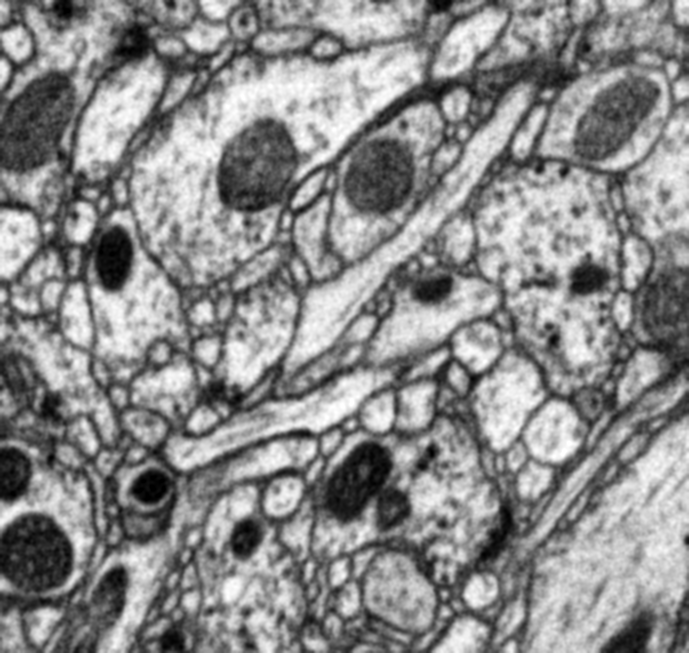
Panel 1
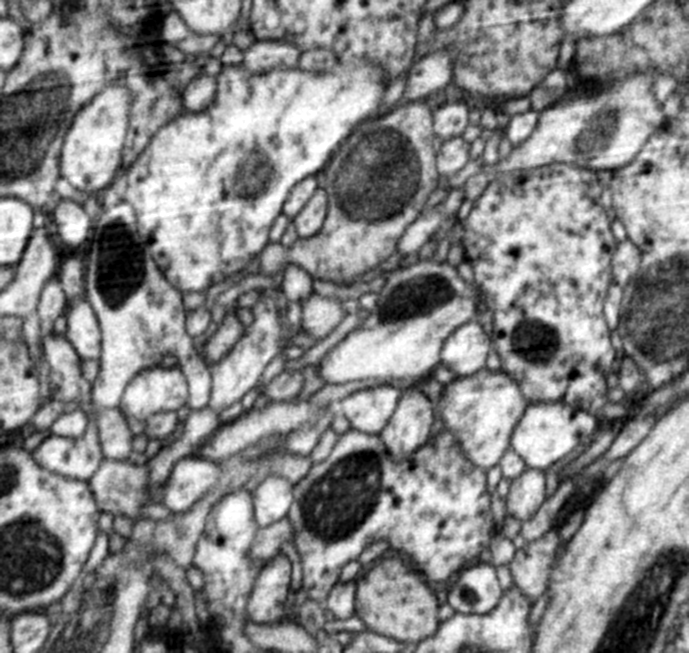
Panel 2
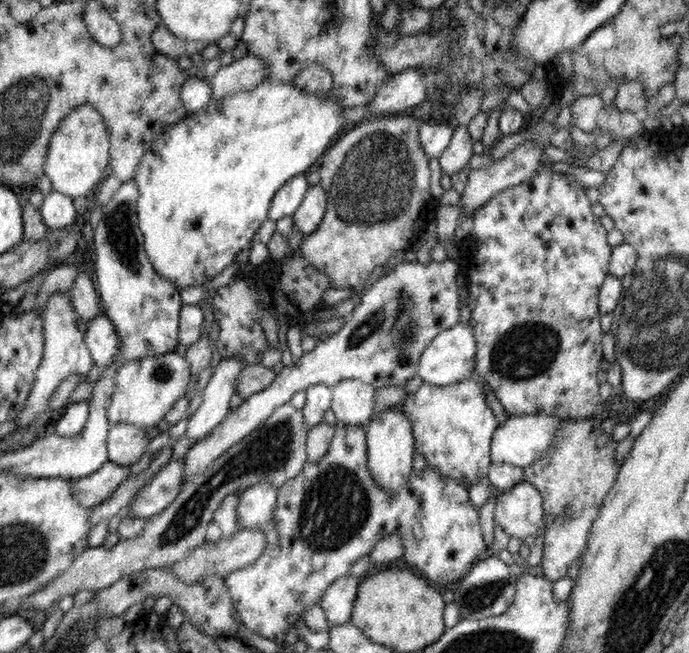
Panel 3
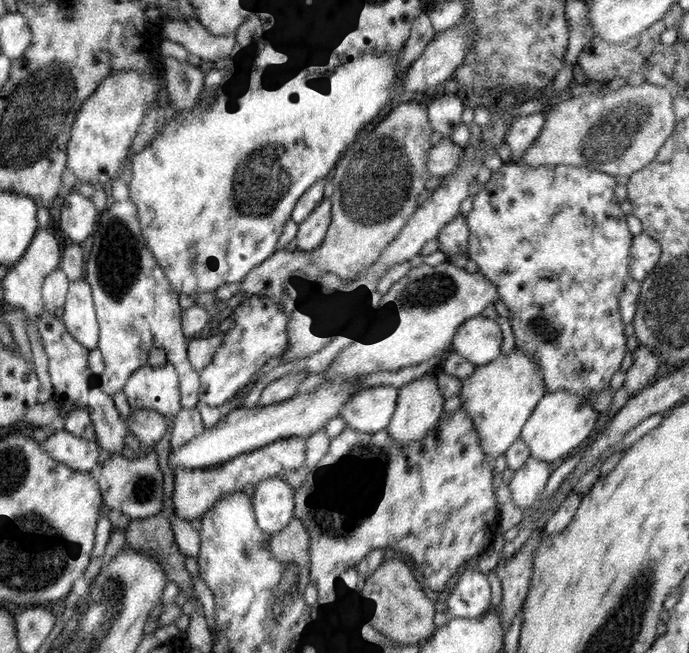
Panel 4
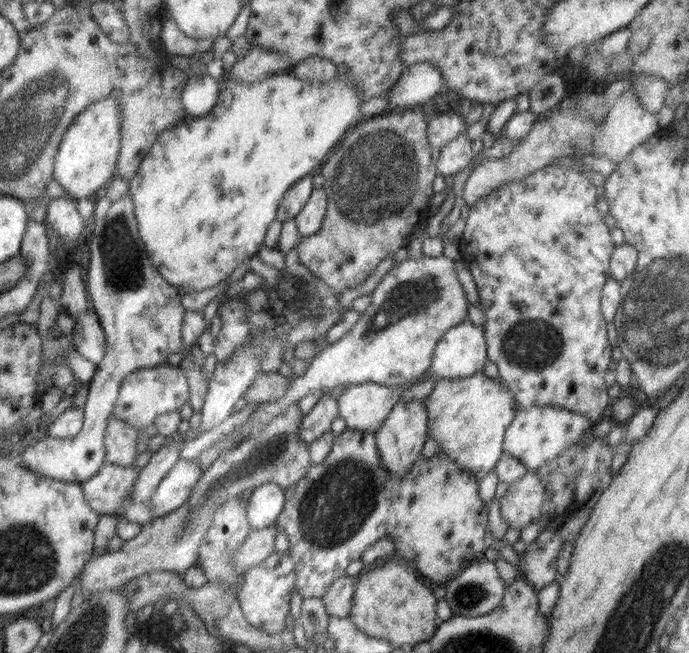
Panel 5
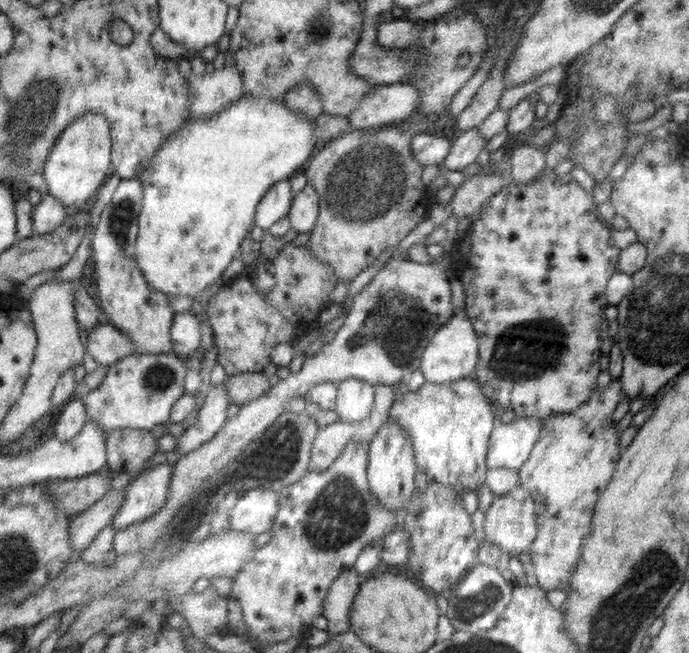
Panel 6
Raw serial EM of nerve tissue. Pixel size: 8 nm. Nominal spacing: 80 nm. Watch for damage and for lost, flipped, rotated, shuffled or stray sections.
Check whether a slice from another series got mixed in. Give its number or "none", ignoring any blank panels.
none

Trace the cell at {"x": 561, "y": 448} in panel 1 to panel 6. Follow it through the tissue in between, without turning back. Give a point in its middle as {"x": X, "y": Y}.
{"x": 510, "y": 446}

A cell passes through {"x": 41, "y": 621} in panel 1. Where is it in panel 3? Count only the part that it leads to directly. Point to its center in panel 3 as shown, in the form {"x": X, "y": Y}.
{"x": 10, "y": 632}

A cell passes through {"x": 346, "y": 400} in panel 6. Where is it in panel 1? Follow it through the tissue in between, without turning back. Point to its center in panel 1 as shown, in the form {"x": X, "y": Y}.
{"x": 377, "y": 416}

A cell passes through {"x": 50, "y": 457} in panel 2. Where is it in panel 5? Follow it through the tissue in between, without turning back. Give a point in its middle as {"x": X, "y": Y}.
{"x": 143, "y": 315}

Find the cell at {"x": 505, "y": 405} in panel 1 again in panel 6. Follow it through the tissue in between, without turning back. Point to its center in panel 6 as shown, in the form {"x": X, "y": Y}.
{"x": 449, "y": 428}

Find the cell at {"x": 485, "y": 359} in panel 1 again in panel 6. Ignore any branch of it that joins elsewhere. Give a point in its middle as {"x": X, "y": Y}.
{"x": 453, "y": 356}

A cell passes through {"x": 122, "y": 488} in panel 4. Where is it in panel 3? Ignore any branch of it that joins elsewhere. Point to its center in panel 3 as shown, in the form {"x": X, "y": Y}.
{"x": 92, "y": 492}

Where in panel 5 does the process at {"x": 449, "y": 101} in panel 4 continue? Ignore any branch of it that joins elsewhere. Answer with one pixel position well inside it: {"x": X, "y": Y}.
{"x": 444, "y": 129}

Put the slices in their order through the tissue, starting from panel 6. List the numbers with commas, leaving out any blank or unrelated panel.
6, 3, 5, 2, 4, 1

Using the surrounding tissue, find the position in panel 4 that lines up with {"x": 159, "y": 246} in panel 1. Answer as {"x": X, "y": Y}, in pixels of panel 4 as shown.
{"x": 162, "y": 247}

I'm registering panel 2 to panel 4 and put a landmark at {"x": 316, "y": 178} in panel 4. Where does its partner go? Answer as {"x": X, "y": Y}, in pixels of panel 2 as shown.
{"x": 313, "y": 169}

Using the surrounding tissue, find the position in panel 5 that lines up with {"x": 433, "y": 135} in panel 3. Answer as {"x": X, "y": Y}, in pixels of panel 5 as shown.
{"x": 435, "y": 135}

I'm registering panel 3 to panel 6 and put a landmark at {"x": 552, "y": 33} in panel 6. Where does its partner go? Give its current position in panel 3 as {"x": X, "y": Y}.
{"x": 532, "y": 35}

